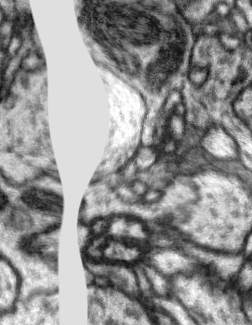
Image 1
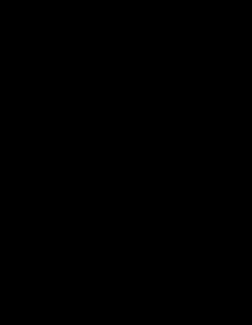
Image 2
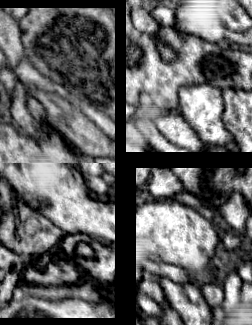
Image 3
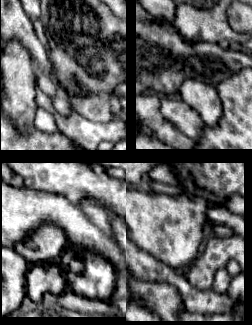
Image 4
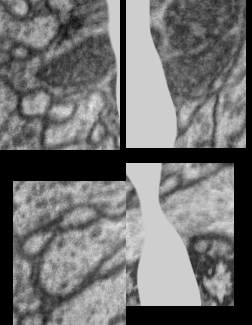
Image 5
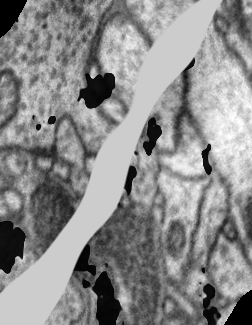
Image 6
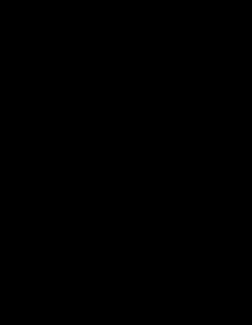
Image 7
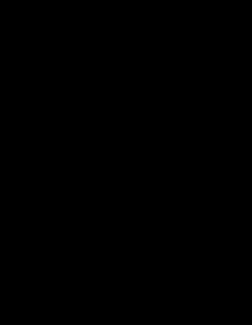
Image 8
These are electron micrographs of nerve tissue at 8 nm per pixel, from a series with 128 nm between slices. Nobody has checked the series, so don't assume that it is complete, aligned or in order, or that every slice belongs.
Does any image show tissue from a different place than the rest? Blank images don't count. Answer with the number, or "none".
none

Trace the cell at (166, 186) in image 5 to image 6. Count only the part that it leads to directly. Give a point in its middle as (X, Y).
(181, 207)

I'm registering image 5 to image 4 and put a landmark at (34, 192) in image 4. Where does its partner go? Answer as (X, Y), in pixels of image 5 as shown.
(214, 176)

